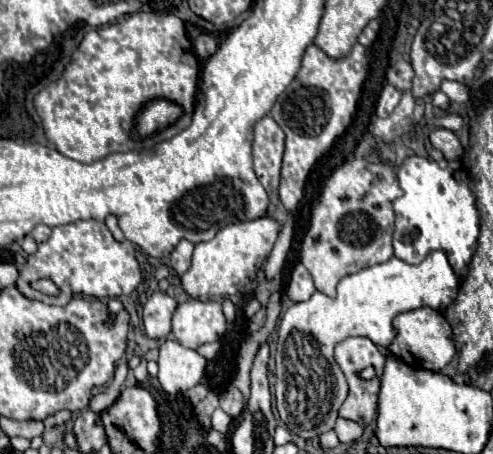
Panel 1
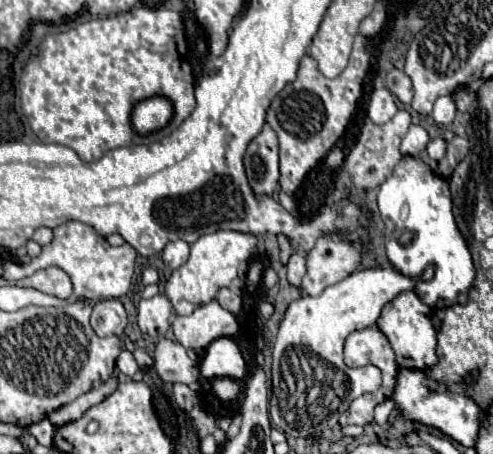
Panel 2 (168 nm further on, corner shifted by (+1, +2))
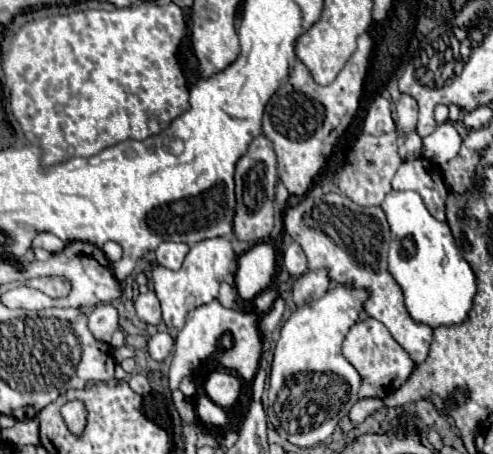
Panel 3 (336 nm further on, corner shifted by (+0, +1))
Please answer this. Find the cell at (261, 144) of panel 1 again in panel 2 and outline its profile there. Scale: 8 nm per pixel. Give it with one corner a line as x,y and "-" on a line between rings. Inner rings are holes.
265,124
245,152
245,170
257,194
273,194
279,184
279,144
275,130

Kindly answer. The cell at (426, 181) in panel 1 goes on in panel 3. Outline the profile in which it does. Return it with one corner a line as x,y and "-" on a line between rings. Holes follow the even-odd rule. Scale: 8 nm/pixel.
414,191
388,193
384,203
382,203
382,209
386,211
386,217
390,223
390,233
392,233
390,251
388,251
388,271
404,293
404,301
406,301
406,309
408,309
410,317
416,323
428,325
432,329
442,327
442,325
452,327
452,325
462,323
472,309
472,299
476,293
476,279
474,279
470,265
460,257
456,243
454,243
454,237
450,233
450,227
442,221
436,221
428,213
420,195

